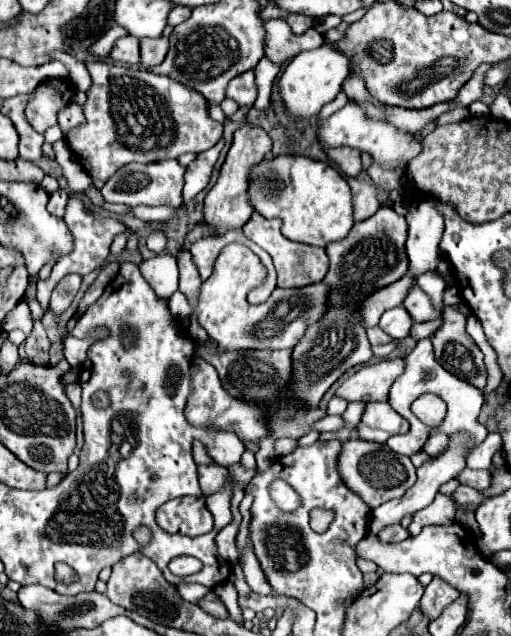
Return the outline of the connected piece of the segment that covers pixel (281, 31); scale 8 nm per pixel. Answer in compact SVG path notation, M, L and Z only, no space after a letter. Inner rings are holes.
M266 20L264 30L266 30L264 56L278 66L292 60L298 52L314 50L324 44L324 36L314 28L296 36L284 20Z

